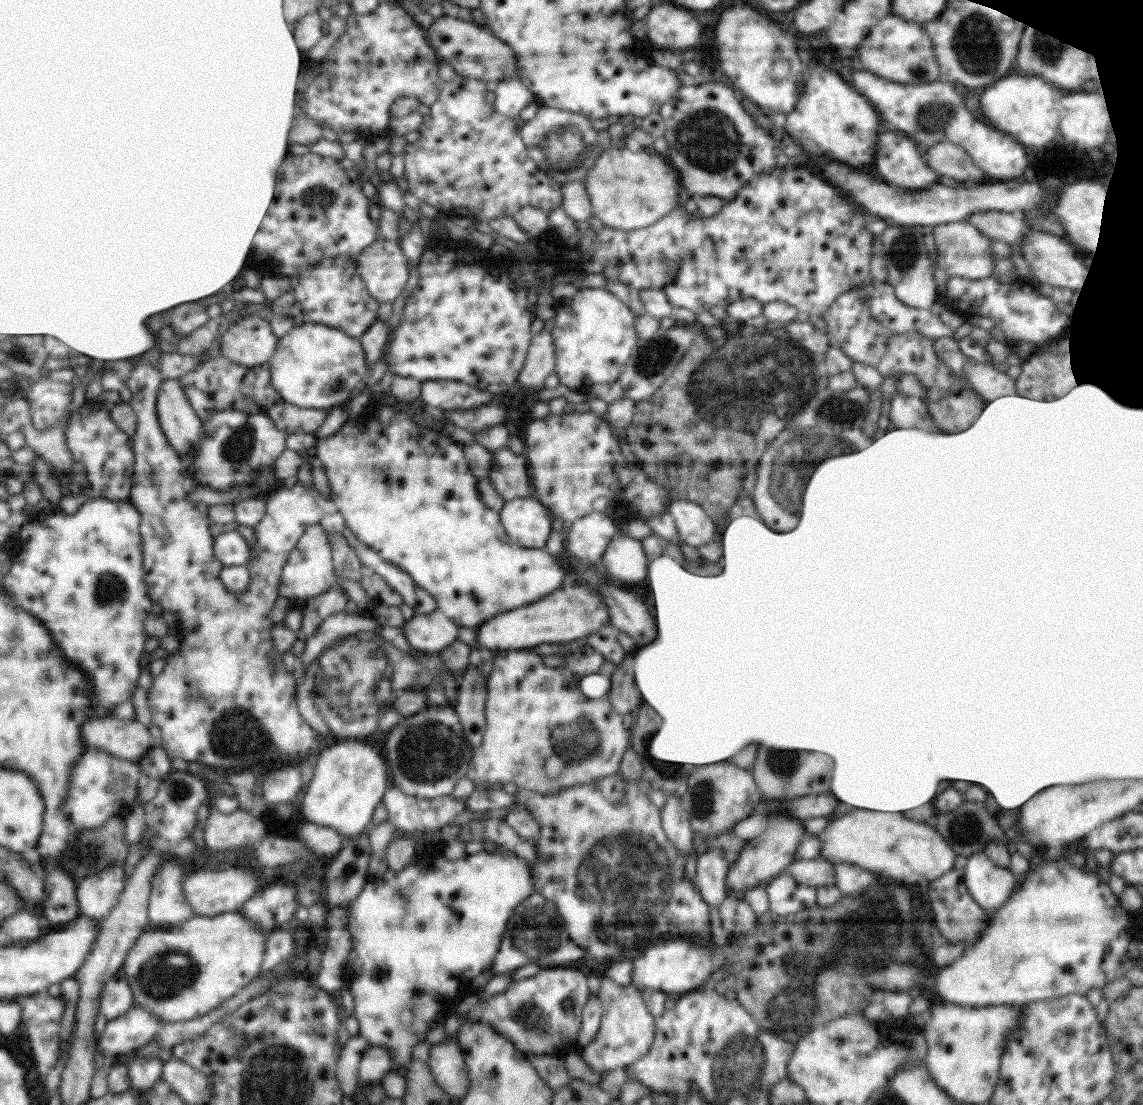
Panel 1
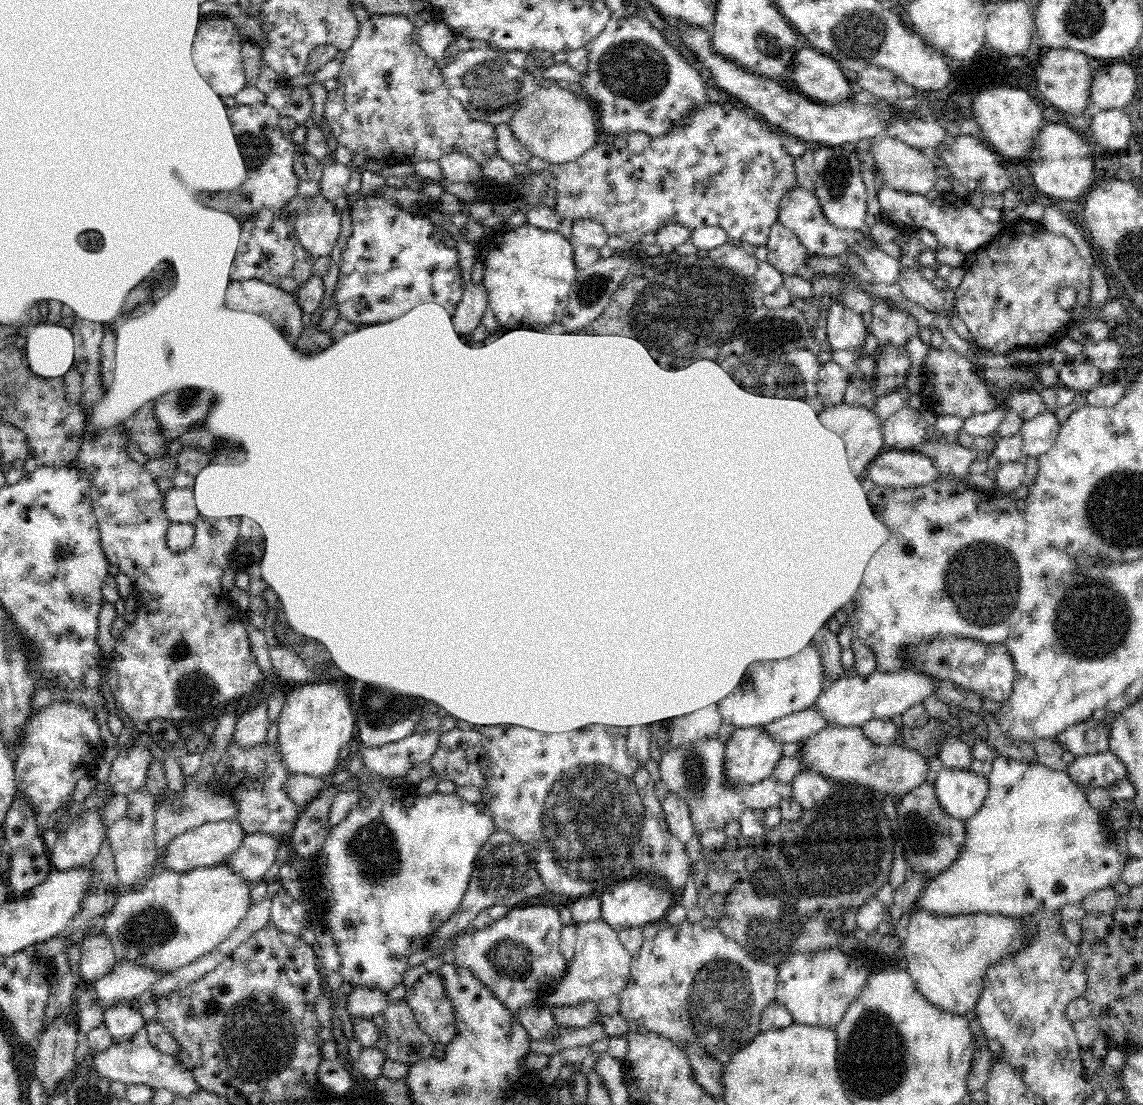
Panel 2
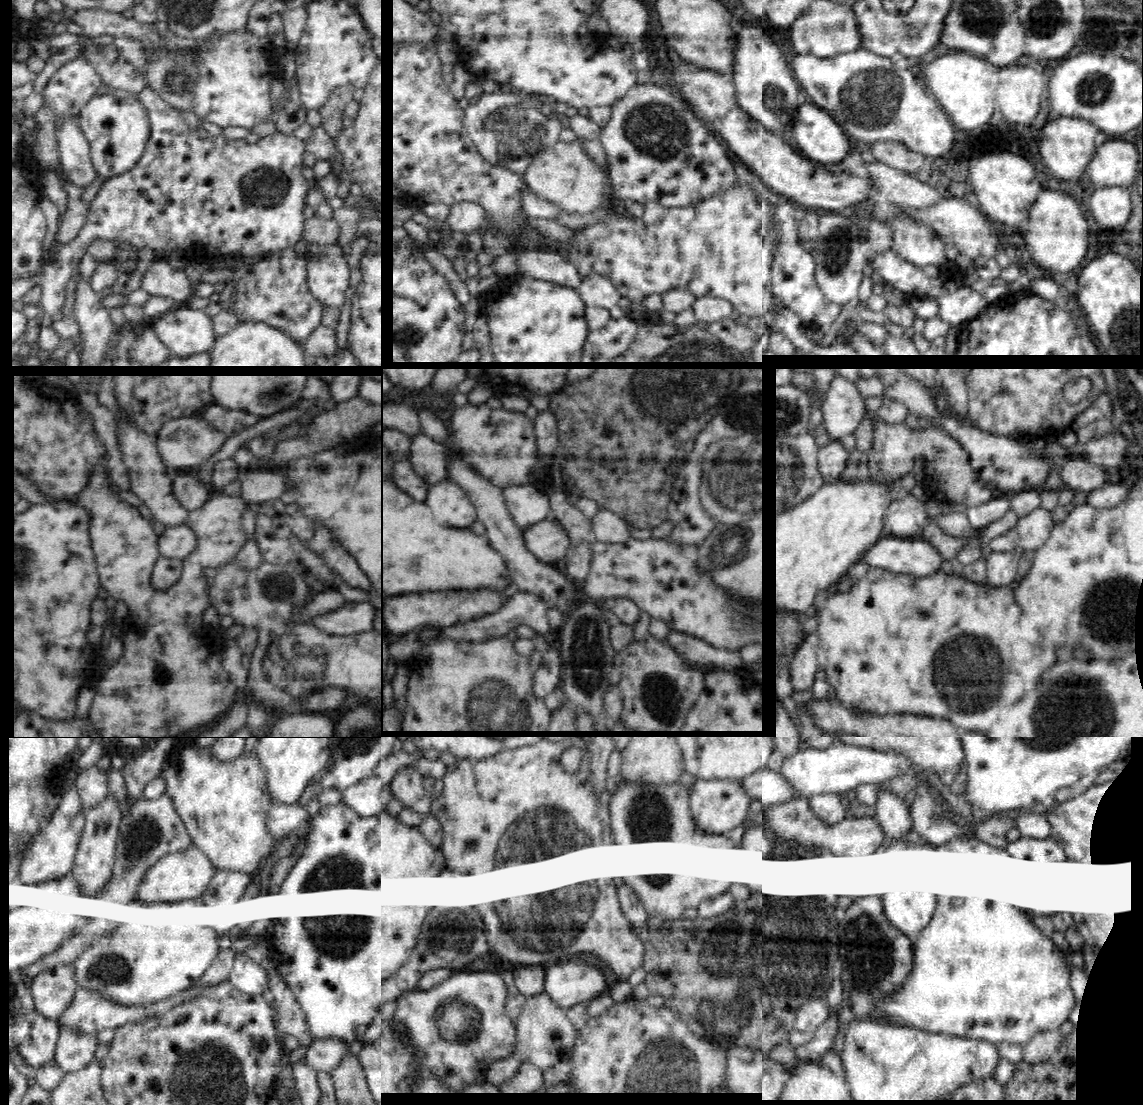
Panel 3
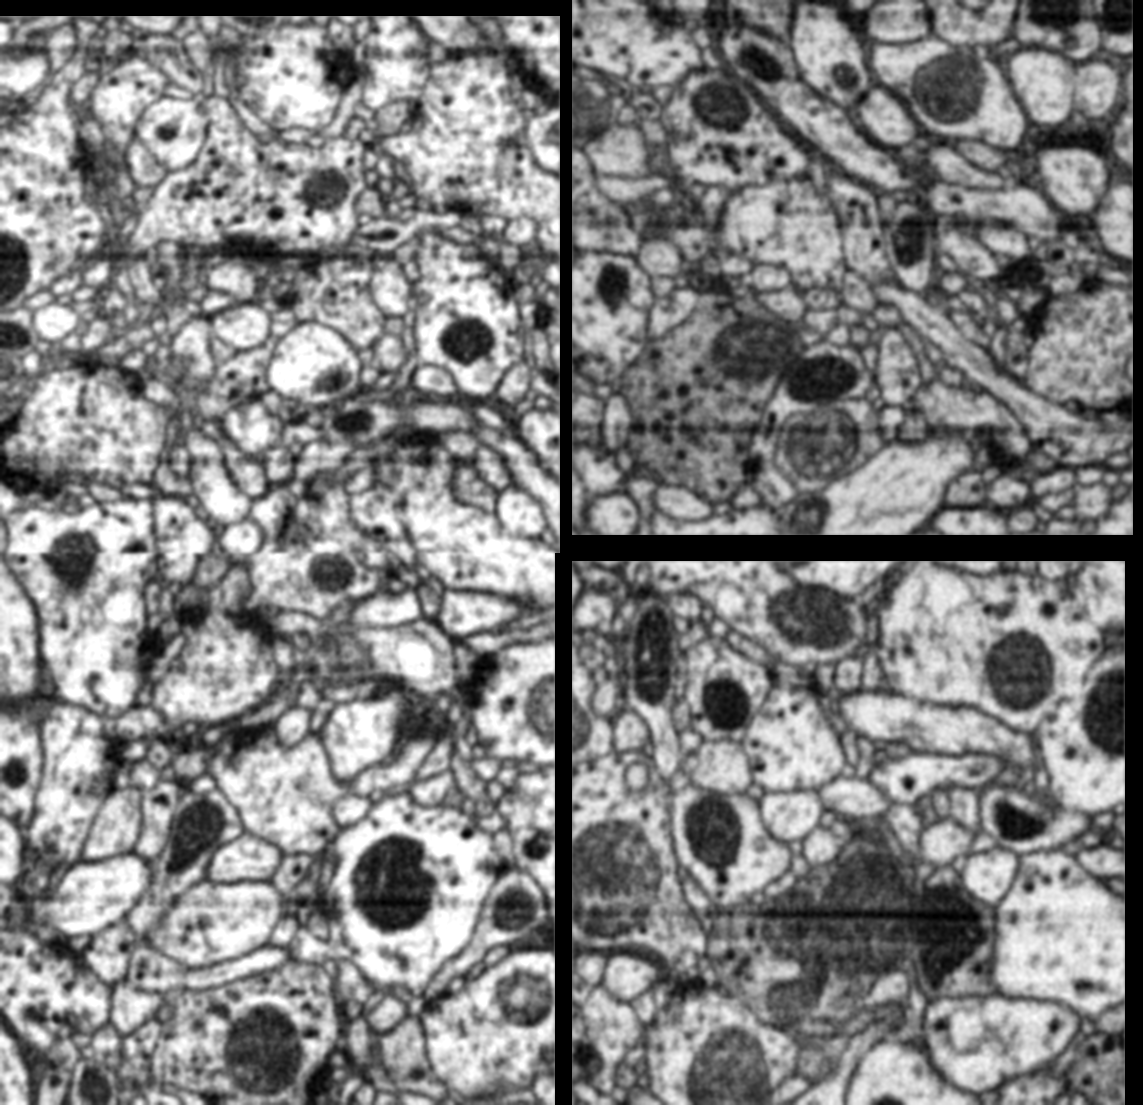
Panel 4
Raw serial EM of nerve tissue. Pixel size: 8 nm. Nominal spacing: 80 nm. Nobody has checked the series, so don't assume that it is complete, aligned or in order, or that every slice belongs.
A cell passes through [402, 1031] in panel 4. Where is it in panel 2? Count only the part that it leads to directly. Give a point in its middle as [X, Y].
[406, 1043]

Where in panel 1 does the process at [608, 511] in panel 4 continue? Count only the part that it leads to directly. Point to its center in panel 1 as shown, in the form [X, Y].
[626, 559]

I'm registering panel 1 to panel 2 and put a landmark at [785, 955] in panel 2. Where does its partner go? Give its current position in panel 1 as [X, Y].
[807, 1027]

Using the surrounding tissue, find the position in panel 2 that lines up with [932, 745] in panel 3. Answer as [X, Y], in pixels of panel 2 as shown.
[977, 659]

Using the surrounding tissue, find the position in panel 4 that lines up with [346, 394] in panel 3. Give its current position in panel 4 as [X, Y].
[406, 390]

